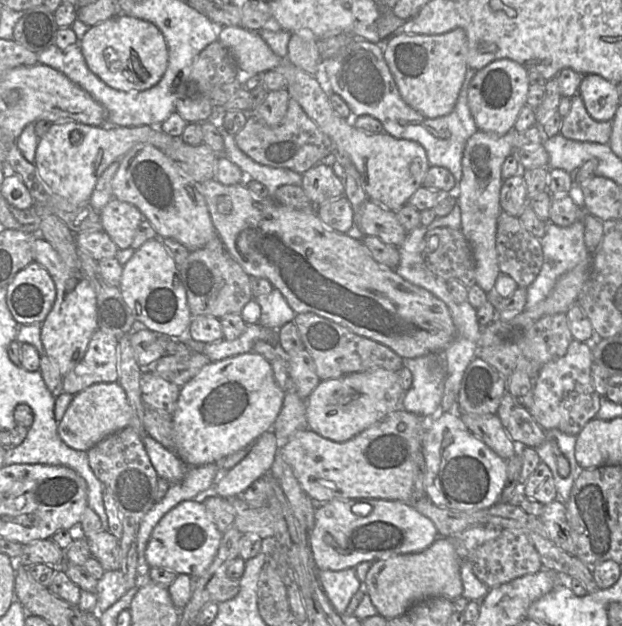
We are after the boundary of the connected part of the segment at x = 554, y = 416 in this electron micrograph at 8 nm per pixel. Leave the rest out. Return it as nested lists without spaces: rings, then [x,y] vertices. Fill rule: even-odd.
[[[573,339],[564,356],[540,368],[529,412],[544,430],[558,429],[577,436],[587,422],[596,418],[603,397],[594,388],[592,363],[591,347],[586,342]]]

